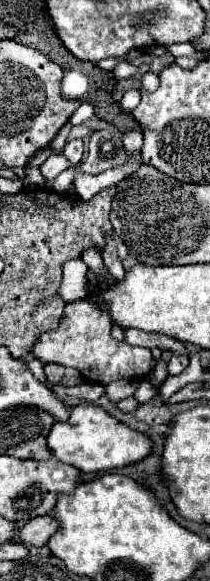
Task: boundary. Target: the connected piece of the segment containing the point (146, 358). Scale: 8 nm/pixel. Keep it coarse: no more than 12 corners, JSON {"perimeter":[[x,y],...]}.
{"perimeter":[[88,300],[66,304],[32,348],[86,380],[144,380],[150,350],[126,350]]}

